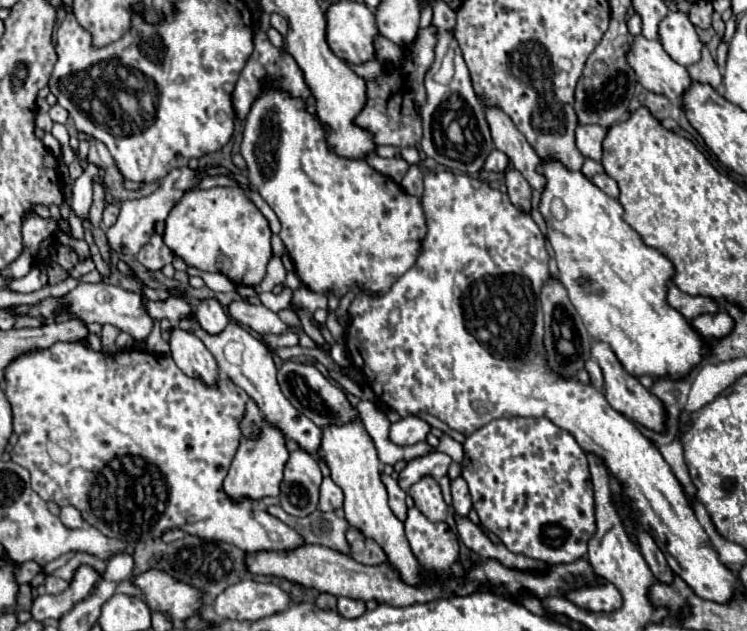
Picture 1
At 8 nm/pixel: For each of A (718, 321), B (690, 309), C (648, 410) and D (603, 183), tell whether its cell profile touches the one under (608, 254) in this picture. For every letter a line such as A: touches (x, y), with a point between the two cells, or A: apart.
A: touches (697, 332)
B: touches (673, 307)
C: touches (616, 357)
D: touches (603, 191)

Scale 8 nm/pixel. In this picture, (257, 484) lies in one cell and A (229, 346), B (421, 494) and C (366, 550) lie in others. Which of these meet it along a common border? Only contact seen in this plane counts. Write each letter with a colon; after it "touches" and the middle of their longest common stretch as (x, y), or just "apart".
A: touches (278, 428)
B: apart
C: apart

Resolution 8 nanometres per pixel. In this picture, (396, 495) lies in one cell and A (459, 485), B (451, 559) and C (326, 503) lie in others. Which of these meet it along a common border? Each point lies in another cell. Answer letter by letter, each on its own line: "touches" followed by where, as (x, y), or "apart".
A: apart
B: touches (406, 514)
C: apart

